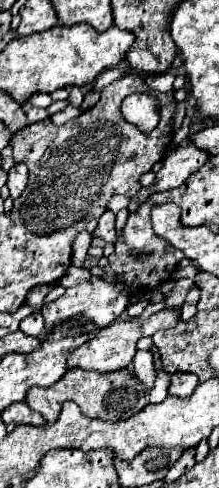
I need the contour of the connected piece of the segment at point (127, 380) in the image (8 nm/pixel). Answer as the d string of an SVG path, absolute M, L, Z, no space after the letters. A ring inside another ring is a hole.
M69 369L67 375L57 381L55 385L43 389L43 387L33 387L25 403L41 413L47 423L55 423L61 411L61 405L65 401L75 401L81 407L81 413L87 415L89 419L103 419L103 421L125 421L139 413L147 403L147 389L145 385L129 371L129 369L119 369L111 373L99 373L99 371L85 371L85 369Z

